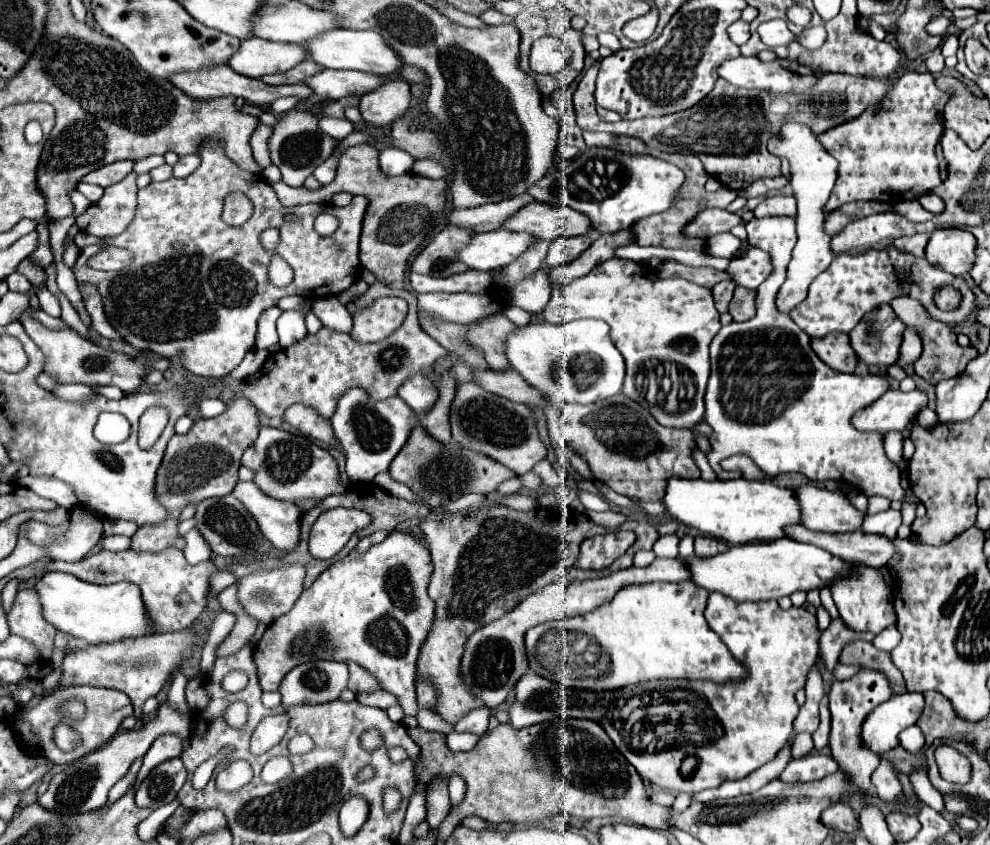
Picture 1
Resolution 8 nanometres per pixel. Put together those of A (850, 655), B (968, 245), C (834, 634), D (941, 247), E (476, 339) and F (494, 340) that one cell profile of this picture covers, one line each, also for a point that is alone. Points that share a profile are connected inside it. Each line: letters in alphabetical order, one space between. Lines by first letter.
A
B D
C
E F

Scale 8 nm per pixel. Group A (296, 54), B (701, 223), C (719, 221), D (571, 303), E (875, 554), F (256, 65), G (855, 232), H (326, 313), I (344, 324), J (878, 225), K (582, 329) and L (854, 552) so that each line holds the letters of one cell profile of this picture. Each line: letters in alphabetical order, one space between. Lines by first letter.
A F
B C
D
E L
G J
H I
K

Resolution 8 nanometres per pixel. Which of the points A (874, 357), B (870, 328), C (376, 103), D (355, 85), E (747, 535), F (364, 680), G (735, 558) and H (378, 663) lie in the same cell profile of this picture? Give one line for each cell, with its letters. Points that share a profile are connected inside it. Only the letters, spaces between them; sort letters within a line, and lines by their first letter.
A B
C
D
E
F
G
H

